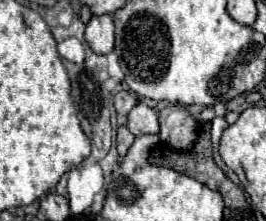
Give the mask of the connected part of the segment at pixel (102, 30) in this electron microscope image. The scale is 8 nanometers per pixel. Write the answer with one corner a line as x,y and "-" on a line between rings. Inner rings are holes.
92,16
86,26
86,42
96,54
114,50
114,22
110,16

